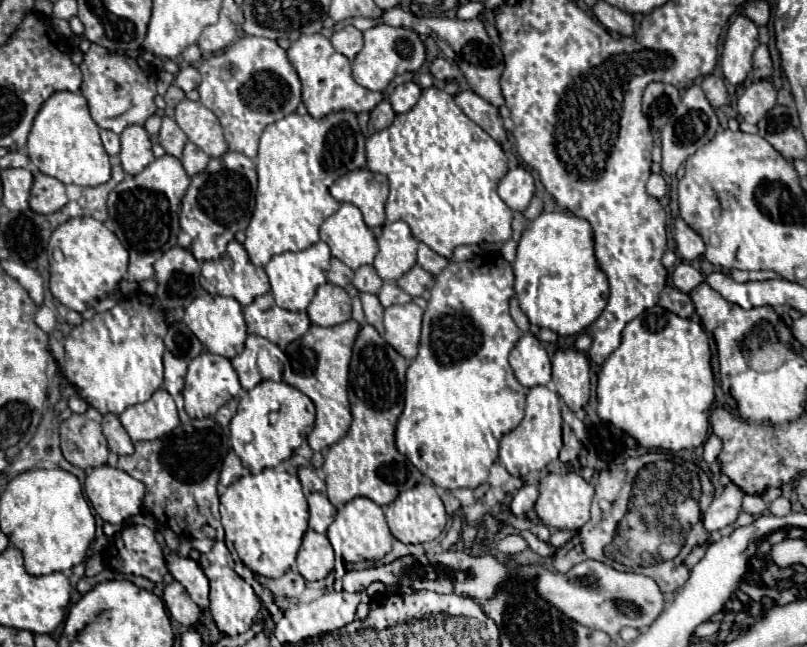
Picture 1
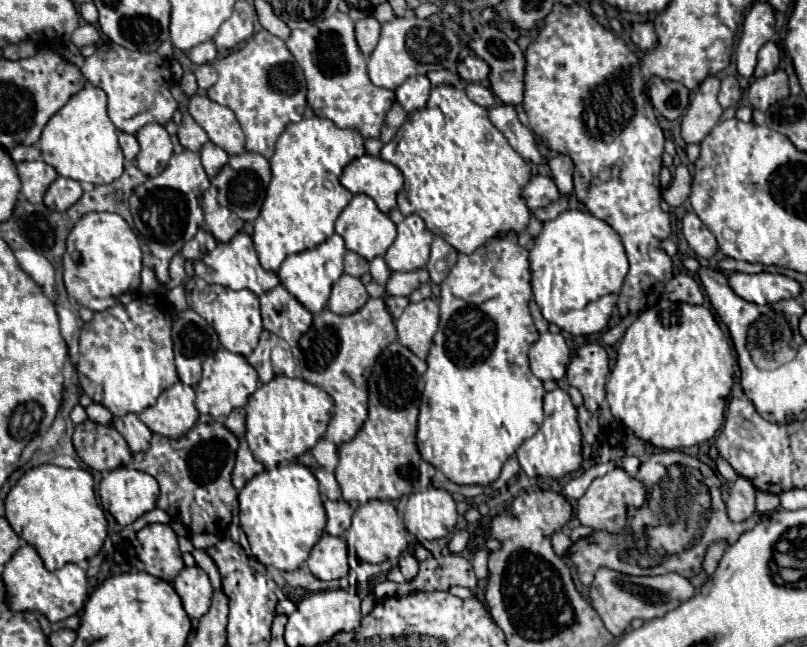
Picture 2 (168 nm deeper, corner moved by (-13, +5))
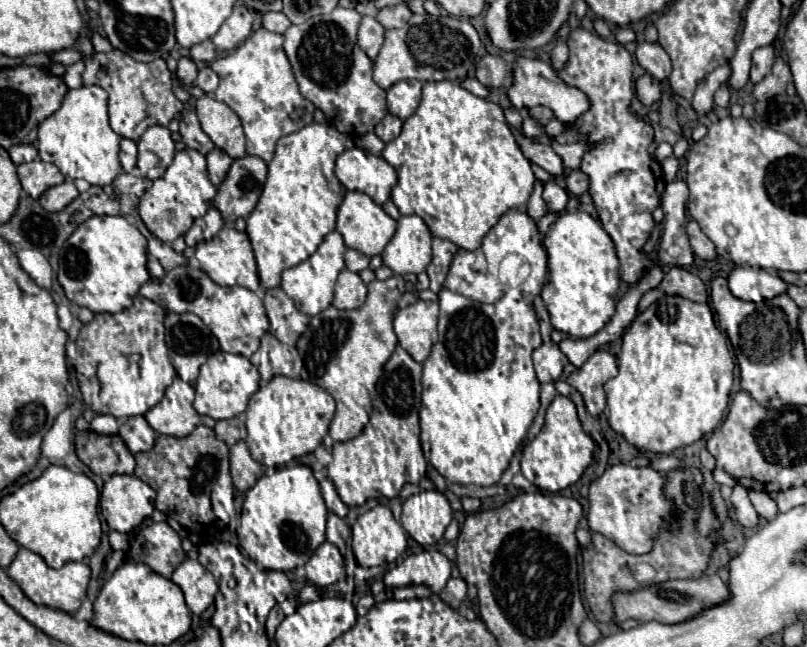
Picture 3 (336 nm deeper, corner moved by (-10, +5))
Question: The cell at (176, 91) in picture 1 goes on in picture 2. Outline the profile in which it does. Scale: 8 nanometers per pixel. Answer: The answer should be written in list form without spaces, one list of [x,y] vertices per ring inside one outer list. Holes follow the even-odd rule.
[[[185,72],[183,78],[179,80],[179,86],[181,90],[187,94],[187,96],[193,96],[197,92],[197,82],[195,82],[195,74],[193,72]]]

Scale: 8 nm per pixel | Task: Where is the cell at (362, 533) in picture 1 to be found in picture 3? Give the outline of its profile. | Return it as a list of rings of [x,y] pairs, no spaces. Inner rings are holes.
[[[388,506],[368,510],[352,526],[351,549],[357,567],[392,564],[406,548],[407,534]]]

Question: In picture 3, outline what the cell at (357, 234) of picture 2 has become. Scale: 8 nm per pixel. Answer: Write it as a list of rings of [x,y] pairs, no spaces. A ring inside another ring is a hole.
[[[346,192],[344,202],[338,208],[338,220],[336,220],[336,230],[342,234],[344,244],[348,248],[354,248],[362,254],[376,256],[384,250],[384,246],[390,242],[390,238],[396,232],[396,220],[392,220],[374,200],[362,192]]]

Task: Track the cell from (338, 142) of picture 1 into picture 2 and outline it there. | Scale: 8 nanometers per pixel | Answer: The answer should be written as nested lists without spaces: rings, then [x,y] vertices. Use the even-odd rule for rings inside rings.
[[[305,118],[297,124],[289,124],[287,130],[279,136],[277,140],[277,148],[275,154],[271,158],[271,184],[267,188],[267,196],[265,202],[261,206],[261,214],[257,216],[257,220],[253,222],[255,232],[253,232],[253,244],[259,256],[259,262],[265,270],[277,272],[279,264],[289,256],[289,254],[297,254],[303,250],[311,250],[315,246],[319,246],[323,240],[327,240],[335,230],[335,220],[341,214],[341,210],[349,204],[349,200],[353,198],[351,192],[347,192],[347,188],[343,188],[339,184],[339,176],[343,172],[343,168],[353,160],[365,154],[365,146],[363,146],[363,136],[353,130],[353,128],[337,128],[331,120],[327,118]]]

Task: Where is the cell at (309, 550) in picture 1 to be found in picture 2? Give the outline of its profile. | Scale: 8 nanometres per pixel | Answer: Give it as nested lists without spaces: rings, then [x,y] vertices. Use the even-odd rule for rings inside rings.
[[[323,534],[323,538],[313,546],[307,566],[319,580],[337,580],[347,576],[347,542],[343,538]]]

